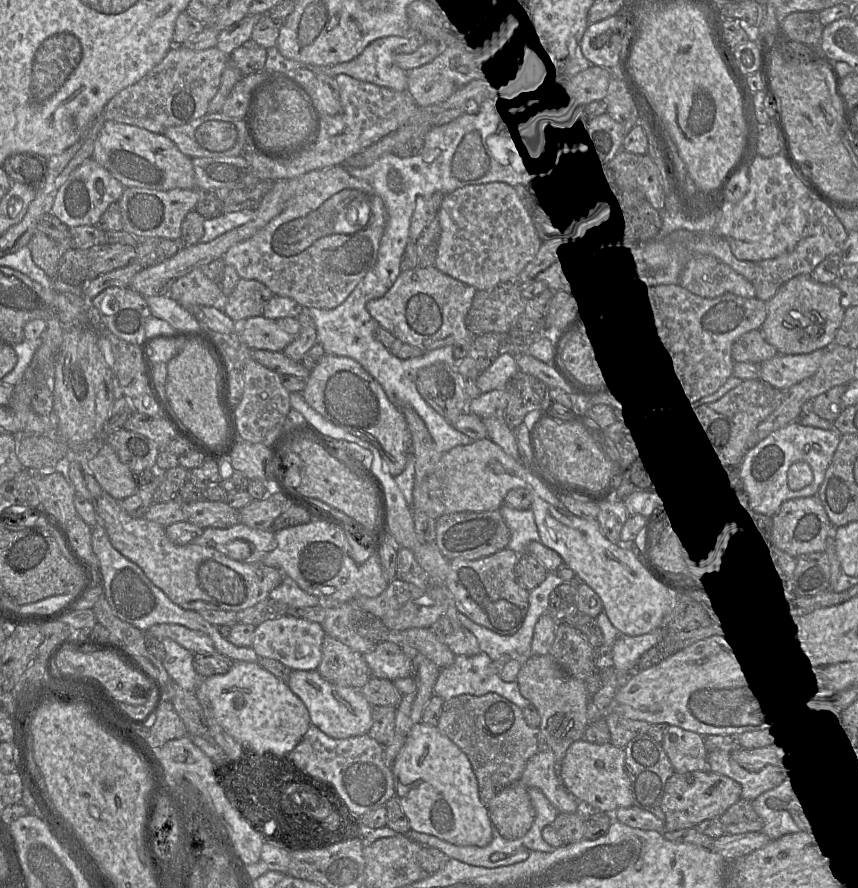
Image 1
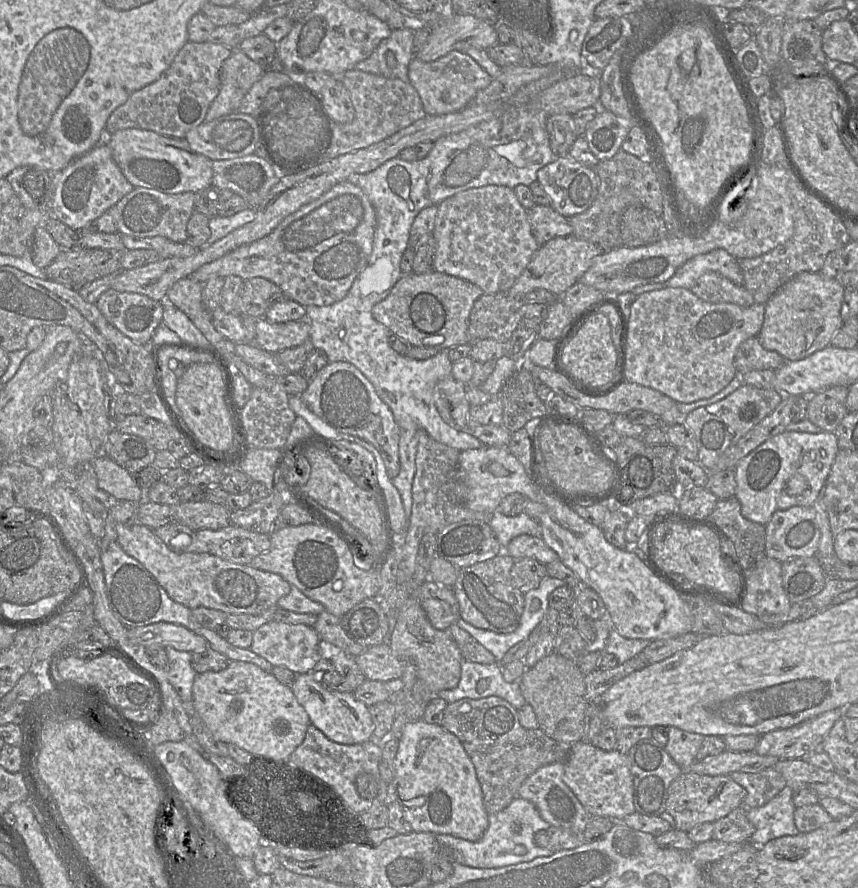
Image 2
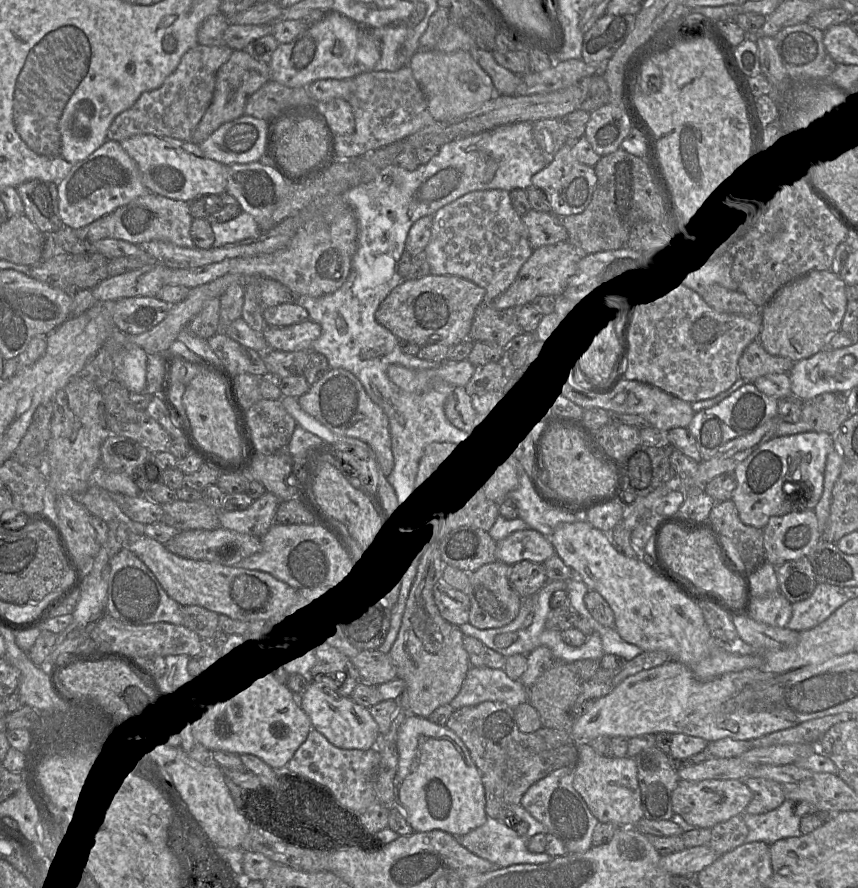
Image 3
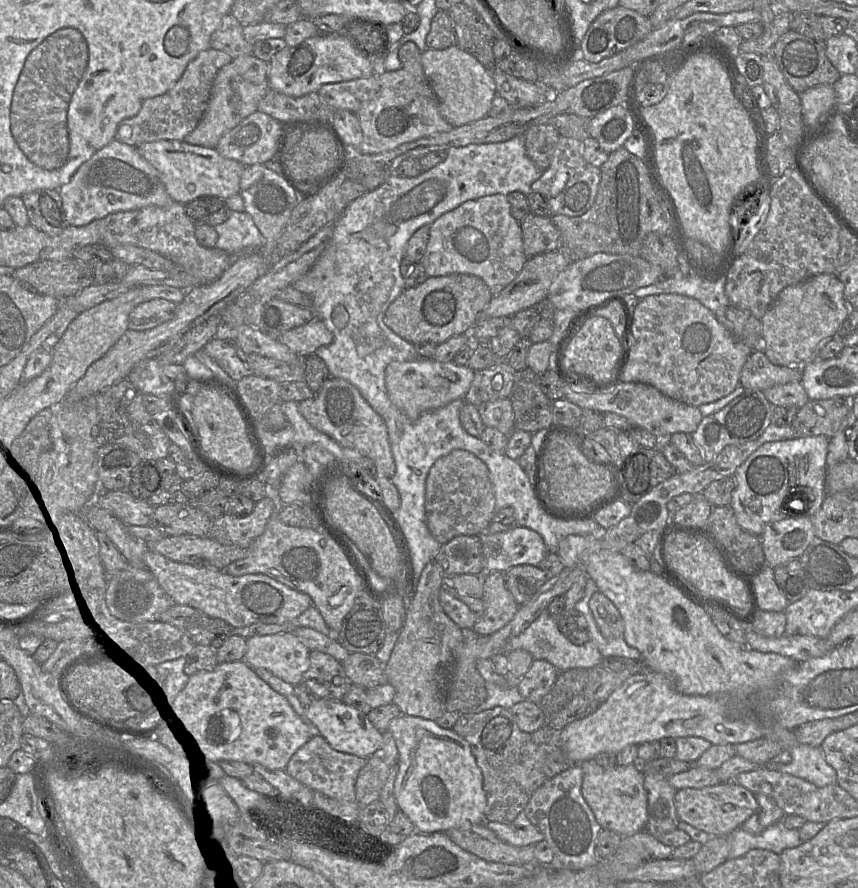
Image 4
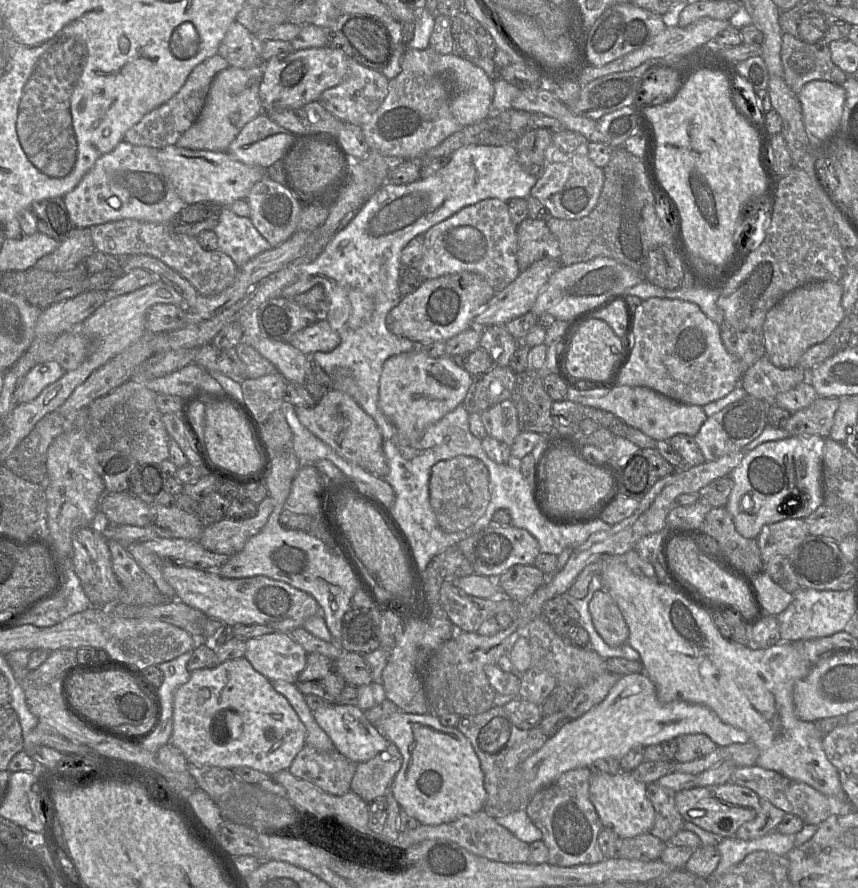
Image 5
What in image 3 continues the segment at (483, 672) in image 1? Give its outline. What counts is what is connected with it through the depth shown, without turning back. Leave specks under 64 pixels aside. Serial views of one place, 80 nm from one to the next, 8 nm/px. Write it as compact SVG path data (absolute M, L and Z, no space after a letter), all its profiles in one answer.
M471 666L450 705L456 710L484 701L503 702L514 709L528 702L527 688L520 680L510 679L503 669Z

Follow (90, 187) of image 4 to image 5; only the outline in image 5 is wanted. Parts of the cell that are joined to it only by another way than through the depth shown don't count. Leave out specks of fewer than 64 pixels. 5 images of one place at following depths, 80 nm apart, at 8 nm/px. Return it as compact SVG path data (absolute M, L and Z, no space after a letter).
M121 141L111 152L101 156L78 185L63 197L70 218L77 228L90 228L123 219L151 223L174 223L186 204L176 193L157 159L157 149Z

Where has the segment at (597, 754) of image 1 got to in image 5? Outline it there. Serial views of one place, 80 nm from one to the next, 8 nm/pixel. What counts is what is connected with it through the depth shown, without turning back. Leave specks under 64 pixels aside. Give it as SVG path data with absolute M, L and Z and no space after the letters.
M631 771L617 774L593 772L590 778L589 798L603 827L612 830L620 838L632 838L648 833L655 821L655 811L646 793L647 784L634 778Z

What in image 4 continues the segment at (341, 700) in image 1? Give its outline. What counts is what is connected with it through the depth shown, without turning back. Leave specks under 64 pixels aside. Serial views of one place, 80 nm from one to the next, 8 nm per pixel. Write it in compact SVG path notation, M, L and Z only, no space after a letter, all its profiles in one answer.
M318 698L306 707L306 716L318 728L320 735L337 751L369 758L382 746L383 734L375 728L367 715L341 700Z

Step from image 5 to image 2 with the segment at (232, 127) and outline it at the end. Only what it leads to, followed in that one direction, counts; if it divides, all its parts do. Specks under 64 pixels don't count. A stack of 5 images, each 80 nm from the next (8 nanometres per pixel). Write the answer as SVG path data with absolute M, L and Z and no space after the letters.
M232 49L221 68L219 93L211 103L204 121L209 122L236 112L247 92L267 68L251 60L240 49Z

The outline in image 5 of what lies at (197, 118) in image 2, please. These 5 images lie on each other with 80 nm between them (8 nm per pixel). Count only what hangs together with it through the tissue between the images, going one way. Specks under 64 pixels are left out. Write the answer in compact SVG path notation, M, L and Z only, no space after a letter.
M216 54L199 63L189 74L182 88L167 102L145 114L124 135L123 141L135 146L160 149L175 145L179 137L187 131L199 117L205 104L212 80L220 71L229 67L229 63L220 54Z

